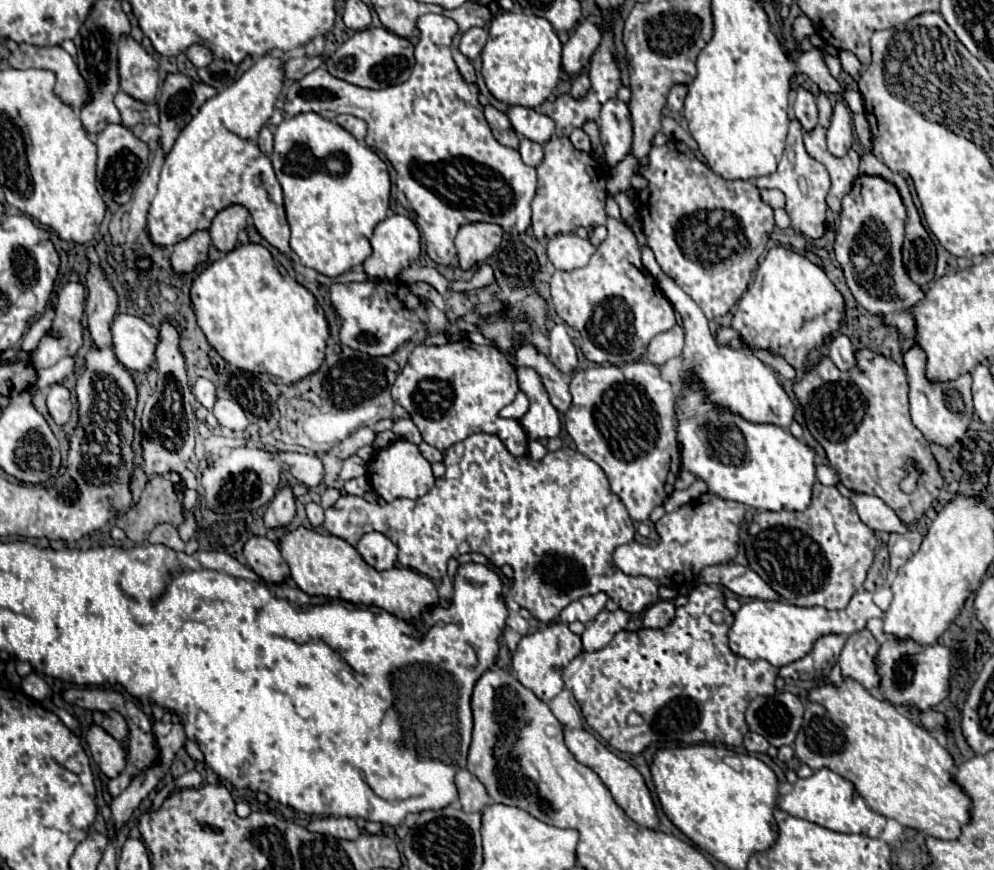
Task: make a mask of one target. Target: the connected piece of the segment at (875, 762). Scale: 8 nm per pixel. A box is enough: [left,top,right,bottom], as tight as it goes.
[793,679,971,841]

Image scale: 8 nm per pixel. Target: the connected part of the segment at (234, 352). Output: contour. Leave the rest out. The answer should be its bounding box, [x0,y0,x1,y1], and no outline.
[191,243,329,385]

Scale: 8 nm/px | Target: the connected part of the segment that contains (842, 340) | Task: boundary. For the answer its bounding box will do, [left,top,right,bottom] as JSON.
[829,333,857,371]

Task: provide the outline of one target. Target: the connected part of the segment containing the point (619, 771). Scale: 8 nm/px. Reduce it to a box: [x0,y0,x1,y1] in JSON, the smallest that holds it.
[565,729,659,829]

